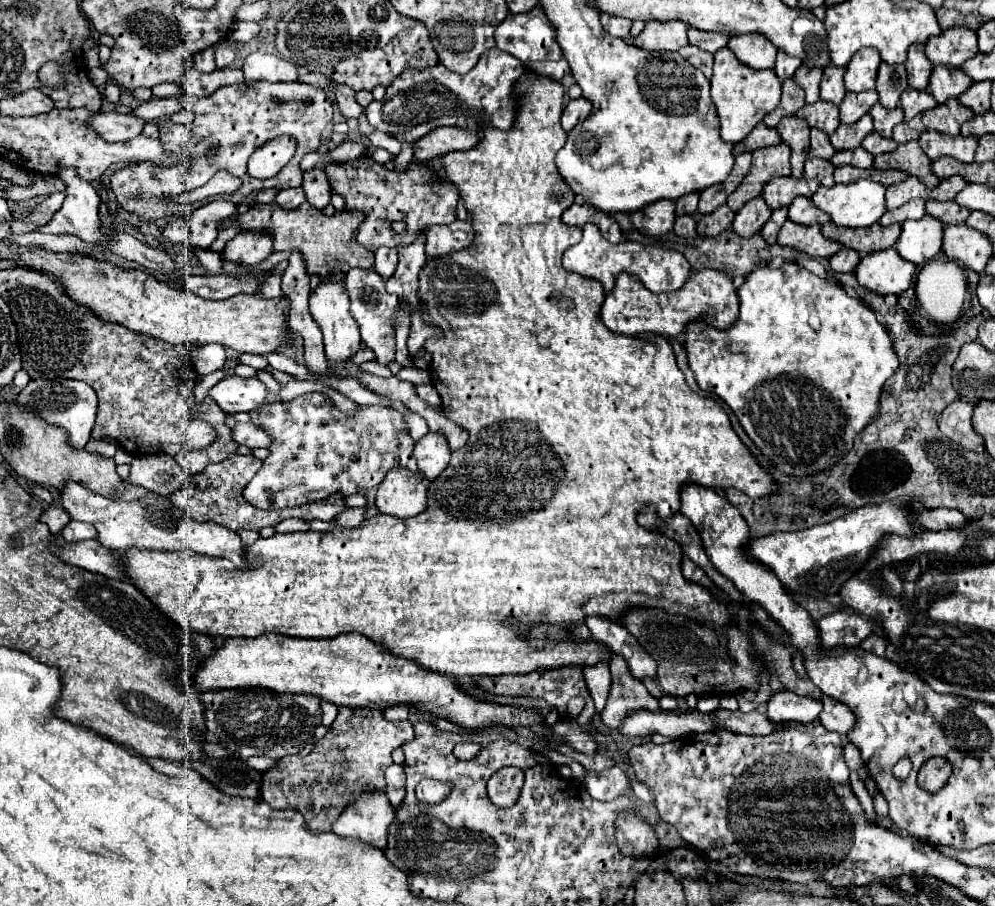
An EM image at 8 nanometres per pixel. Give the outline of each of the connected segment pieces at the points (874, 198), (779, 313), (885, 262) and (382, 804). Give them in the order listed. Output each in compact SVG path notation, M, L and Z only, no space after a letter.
M860 179L848 185L834 185L830 189L826 187L818 187L818 191L812 195L814 205L830 215L830 221L834 221L840 227L866 227L876 223L884 213L886 213L886 205L884 205L884 191L886 187L880 183L874 183L870 179Z
M758 263L754 267L754 271L746 277L744 285L738 289L738 297L740 297L740 313L730 329L718 331L710 325L698 325L698 323L690 323L686 327L688 365L698 381L698 387L702 391L710 391L710 393L718 395L734 411L734 415L738 417L746 435L754 441L754 445L760 449L760 453L764 457L768 457L774 463L774 467L780 469L782 473L792 475L792 477L808 477L808 475L816 475L816 473L832 469L836 463L840 463L840 459L846 453L850 453L854 437L866 425L870 425L874 421L874 417L878 415L882 387L888 381L888 377L892 377L894 371L898 369L898 357L892 349L892 339L890 339L888 331L876 319L876 313L870 307L866 307L858 297L848 295L840 285L832 285L826 279L812 275L808 269L804 269L796 263L782 263L776 269L768 267L766 263Z
M894 247L870 253L862 257L860 265L856 267L858 283L878 295L900 295L904 293L914 279L916 265L904 261Z
M364 793L340 813L340 819L332 823L332 831L384 849L392 817L394 811L386 793Z

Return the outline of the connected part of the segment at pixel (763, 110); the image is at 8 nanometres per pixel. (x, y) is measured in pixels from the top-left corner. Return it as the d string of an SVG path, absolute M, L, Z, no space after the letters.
M728 47L720 49L714 55L714 75L710 79L710 85L712 101L720 117L720 137L726 143L740 143L770 111L774 111L780 105L782 83L776 77L776 73L772 73L772 69L748 69L744 63L736 61L736 55Z

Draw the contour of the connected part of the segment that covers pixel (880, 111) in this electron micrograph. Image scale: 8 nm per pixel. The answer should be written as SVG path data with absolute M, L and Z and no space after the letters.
M876 103L870 111L872 119L874 119L874 131L886 139L892 137L892 129L894 125L898 125L900 121L904 121L904 113L900 107L896 109L884 109L880 103Z

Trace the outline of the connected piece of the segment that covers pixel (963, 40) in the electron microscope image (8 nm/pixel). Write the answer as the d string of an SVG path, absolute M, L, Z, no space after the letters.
M952 27L942 31L942 35L932 37L926 45L926 55L930 63L948 65L948 67L962 67L964 61L972 59L978 53L976 33L964 27Z

